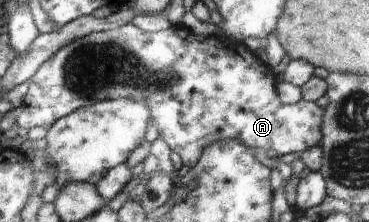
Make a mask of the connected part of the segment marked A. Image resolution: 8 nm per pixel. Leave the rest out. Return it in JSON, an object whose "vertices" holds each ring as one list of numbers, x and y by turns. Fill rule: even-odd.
{"vertices":[[132,23,119,26,118,28,93,32,92,34,73,40,70,44,63,46,52,58,49,58,38,68,36,74,30,78,30,85,24,101,20,108,17,109,18,118,16,124,18,127,26,128,29,130,34,127,43,127,48,130,50,126,54,125,59,118,67,117,69,114,75,113,80,109,90,106,92,103,96,103,101,100,116,100,117,98,128,98,128,100,144,100,148,104,148,108,152,110,152,124,157,125,159,136,170,147,171,152,176,152,184,166,192,168,199,164,199,159,203,156,204,150,208,146,214,145,216,142,222,140,236,140,236,142,244,142,248,148,258,148,258,150,272,150,276,152,277,159,284,154,293,152,297,155,303,153,305,150,311,149,313,146,318,146,323,141,322,124,324,108,318,106,314,101,307,101,301,99,294,104,282,104,278,100,278,94,276,94,276,84,274,84,274,78,270,74,270,68,264,66,251,51,245,43,237,42,234,44,234,40,228,40,228,36,210,36,210,38,204,38,202,42,198,40,188,40,188,38,180,38,180,28,176,28,176,25,170,25,166,30,159,30,158,32,144,32,140,30,138,26,134,26]]}

